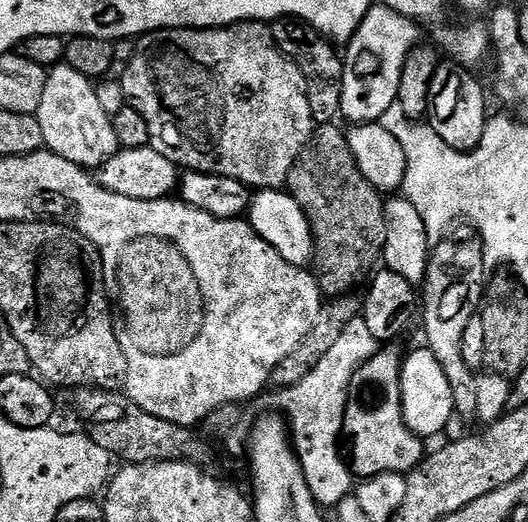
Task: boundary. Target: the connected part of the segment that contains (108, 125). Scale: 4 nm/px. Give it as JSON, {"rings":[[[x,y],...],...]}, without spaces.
{"rings":[[[66,64],[48,70],[46,92],[42,92],[42,104],[38,104],[35,116],[38,124],[42,124],[45,147],[79,166],[99,168],[118,149],[112,115],[98,104],[93,79],[82,76]]]}

